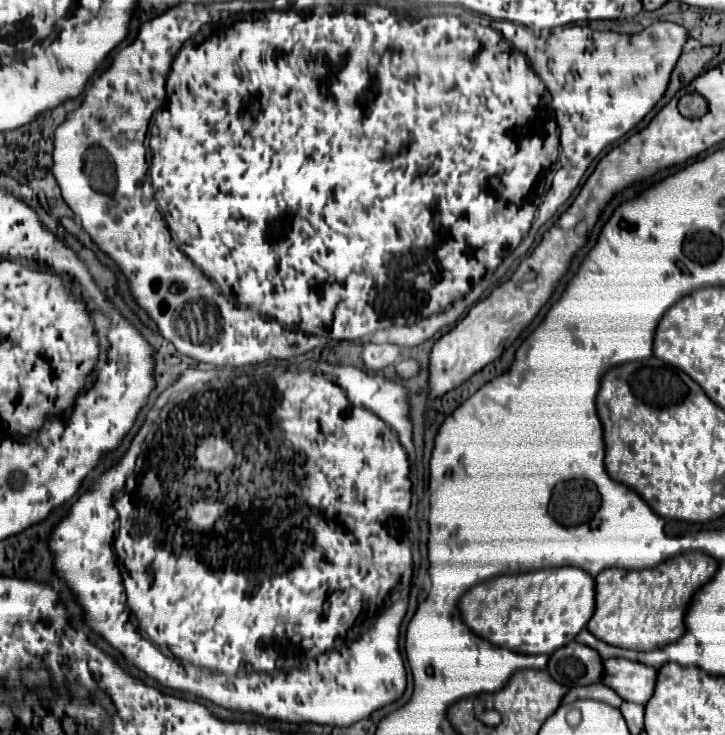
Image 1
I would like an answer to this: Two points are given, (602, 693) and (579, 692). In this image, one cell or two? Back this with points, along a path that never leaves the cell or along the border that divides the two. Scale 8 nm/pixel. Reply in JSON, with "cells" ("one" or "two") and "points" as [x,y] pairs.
{"cells":"one","points":[[591,691]]}

